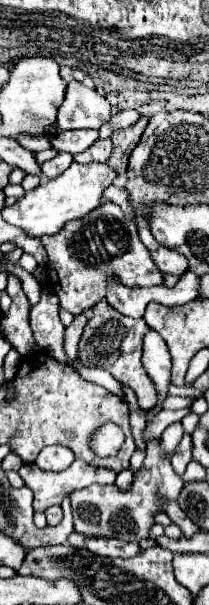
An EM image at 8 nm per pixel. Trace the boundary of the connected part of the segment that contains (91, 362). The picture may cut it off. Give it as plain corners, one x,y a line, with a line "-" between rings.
105,298
101,302
97,302
91,308
91,312
93,312
93,316
89,318
85,332
81,336
81,342
79,342
81,364
87,368
109,370
121,384
129,386
135,392
141,408
145,408
145,410
153,408
157,404
159,392
157,392
153,380
147,376
145,368
141,366
141,338
143,338
145,330
149,330
149,326
145,324
143,318
123,316
121,312
111,308

